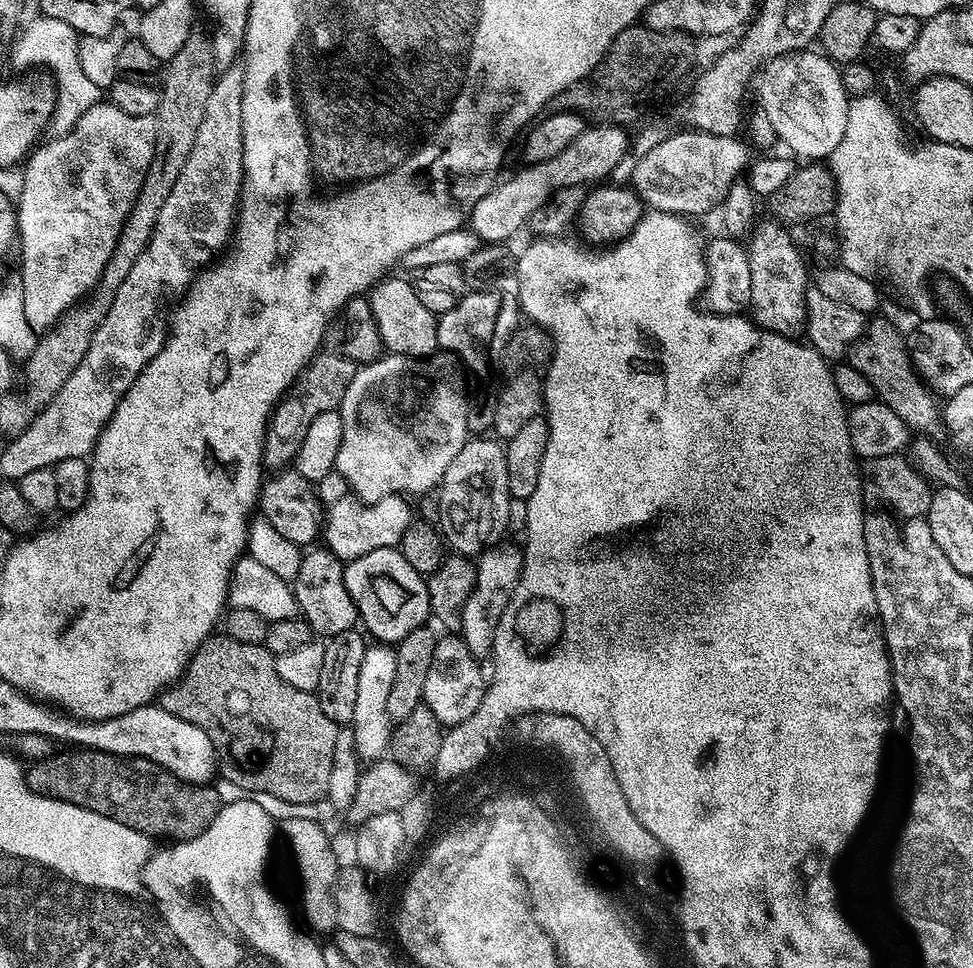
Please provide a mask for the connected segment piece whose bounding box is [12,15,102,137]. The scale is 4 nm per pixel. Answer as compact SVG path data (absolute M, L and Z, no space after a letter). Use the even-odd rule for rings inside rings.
M41 15L39 19L33 24L23 25L19 33L20 41L12 48L12 64L16 68L36 67L32 69L47 70L50 73L56 82L56 109L52 121L48 124L48 132L53 137L64 136L90 110L90 106L101 103L102 89L94 86L90 78L86 78L82 62L78 62L81 42L78 33L57 18Z

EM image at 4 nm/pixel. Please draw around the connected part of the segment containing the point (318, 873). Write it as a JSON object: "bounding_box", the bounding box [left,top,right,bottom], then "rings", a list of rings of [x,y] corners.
{"bounding_box":[278,816,338,933],"rings":[[[288,816],[284,821],[279,821],[278,828],[282,833],[282,840],[288,843],[288,848],[292,851],[292,860],[300,875],[300,904],[308,919],[307,927],[313,933],[331,933],[336,928],[338,918],[338,910],[334,906],[334,882],[338,863],[336,864],[336,852],[332,849],[332,840],[328,837],[327,830],[308,816]]]}

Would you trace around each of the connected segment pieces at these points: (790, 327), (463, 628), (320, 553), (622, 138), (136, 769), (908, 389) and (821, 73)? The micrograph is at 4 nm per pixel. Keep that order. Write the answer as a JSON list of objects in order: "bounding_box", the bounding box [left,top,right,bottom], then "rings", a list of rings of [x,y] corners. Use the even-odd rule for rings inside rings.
[{"bounding_box":[747,218,810,337],"rings":[[[775,218],[762,219],[753,227],[747,241],[750,262],[750,318],[758,327],[779,336],[799,337],[807,322],[805,291],[810,284],[810,272],[804,265],[804,256],[796,249],[785,225]]]},{"bounding_box":[458,542,524,658],"rings":[[[504,542],[499,546],[489,548],[487,552],[480,553],[475,565],[476,585],[470,598],[466,598],[466,606],[462,610],[458,632],[464,645],[471,650],[473,656],[484,658],[492,651],[494,630],[520,581],[524,554],[517,545],[515,548],[514,545]]]},{"bounding_box":[294,547,357,637],"rings":[[[313,547],[301,555],[294,591],[299,615],[310,625],[317,637],[337,636],[357,627],[356,608],[344,588],[344,564],[323,547]]]},{"bounding_box":[466,126,630,245],"rings":[[[620,126],[585,127],[584,132],[578,134],[578,138],[574,138],[566,150],[562,150],[562,154],[554,154],[554,158],[546,162],[528,164],[517,176],[493,183],[491,190],[474,202],[472,213],[466,221],[467,227],[472,229],[477,241],[503,245],[504,240],[510,239],[532,215],[533,219],[562,189],[607,181],[611,177],[608,175],[623,162],[628,148],[630,152],[630,136],[624,132],[627,131]]]},{"bounding_box":[24,747,222,842],"rings":[[[69,747],[66,752],[53,751],[51,756],[41,760],[31,761],[24,773],[24,781],[30,786],[34,794],[51,800],[61,800],[67,804],[77,804],[91,812],[102,814],[114,822],[122,822],[122,826],[130,826],[138,830],[143,836],[163,838],[168,842],[192,840],[219,814],[222,799],[208,784],[191,784],[150,762],[146,758],[137,756],[115,756],[105,752],[93,752],[86,748]]]},{"bounding_box":[846,319,945,442],"rings":[[[869,319],[864,333],[847,353],[846,360],[854,366],[854,370],[862,370],[862,374],[870,378],[870,386],[874,386],[876,399],[890,406],[890,410],[894,410],[894,414],[898,414],[898,418],[902,418],[902,422],[906,422],[909,429],[916,431],[917,428],[920,431],[917,433],[923,434],[929,440],[940,442],[945,439],[941,405],[912,365],[905,337],[900,337],[899,330],[890,321]]]},{"bounding_box":[758,51,850,162],"rings":[[[812,51],[787,52],[764,65],[758,76],[758,106],[766,110],[766,118],[770,118],[779,143],[785,144],[793,157],[805,156],[805,161],[820,162],[842,142],[842,134],[846,134],[850,97],[843,88],[841,69],[819,51]]]}]

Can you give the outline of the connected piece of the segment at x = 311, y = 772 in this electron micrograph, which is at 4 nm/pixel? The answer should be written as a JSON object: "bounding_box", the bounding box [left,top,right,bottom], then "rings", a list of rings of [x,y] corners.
{"bounding_box":[158,634,338,804],"rings":[[[213,634],[204,640],[196,653],[190,658],[188,665],[184,667],[184,673],[175,684],[169,684],[158,697],[159,707],[164,708],[170,714],[198,726],[210,738],[210,742],[216,751],[218,761],[218,772],[222,777],[225,776],[232,784],[237,784],[240,788],[245,788],[245,793],[260,794],[256,792],[265,792],[268,796],[273,796],[276,800],[285,800],[288,804],[312,804],[315,800],[323,801],[327,794],[327,782],[329,781],[330,768],[333,765],[334,738],[338,725],[326,718],[322,714],[322,706],[316,701],[315,695],[306,690],[294,690],[294,686],[282,682],[282,677],[278,675],[276,669],[276,658],[271,652],[265,650],[263,644],[246,646],[246,642],[234,642],[234,638],[223,634]]]}

